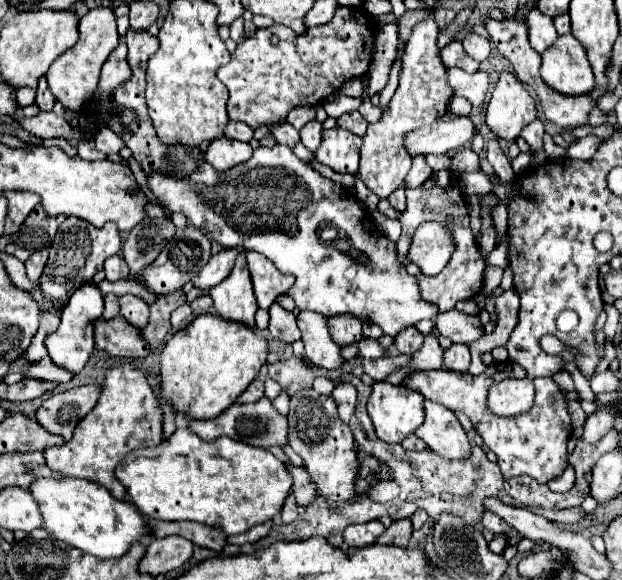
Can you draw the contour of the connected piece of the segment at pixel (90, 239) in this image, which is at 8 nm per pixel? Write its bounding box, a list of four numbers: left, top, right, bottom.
[17,216,121,364]

